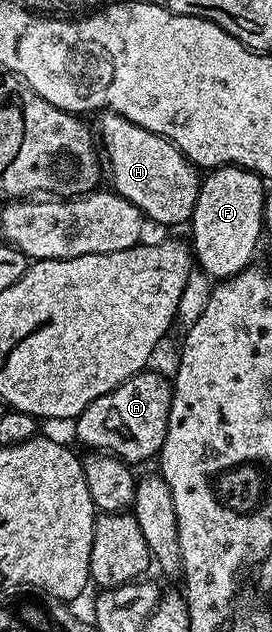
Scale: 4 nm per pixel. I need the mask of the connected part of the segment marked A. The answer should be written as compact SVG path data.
M142 372L99 396L75 420L77 438L89 452L108 452L126 464L156 459L169 431L173 383L161 374Z

